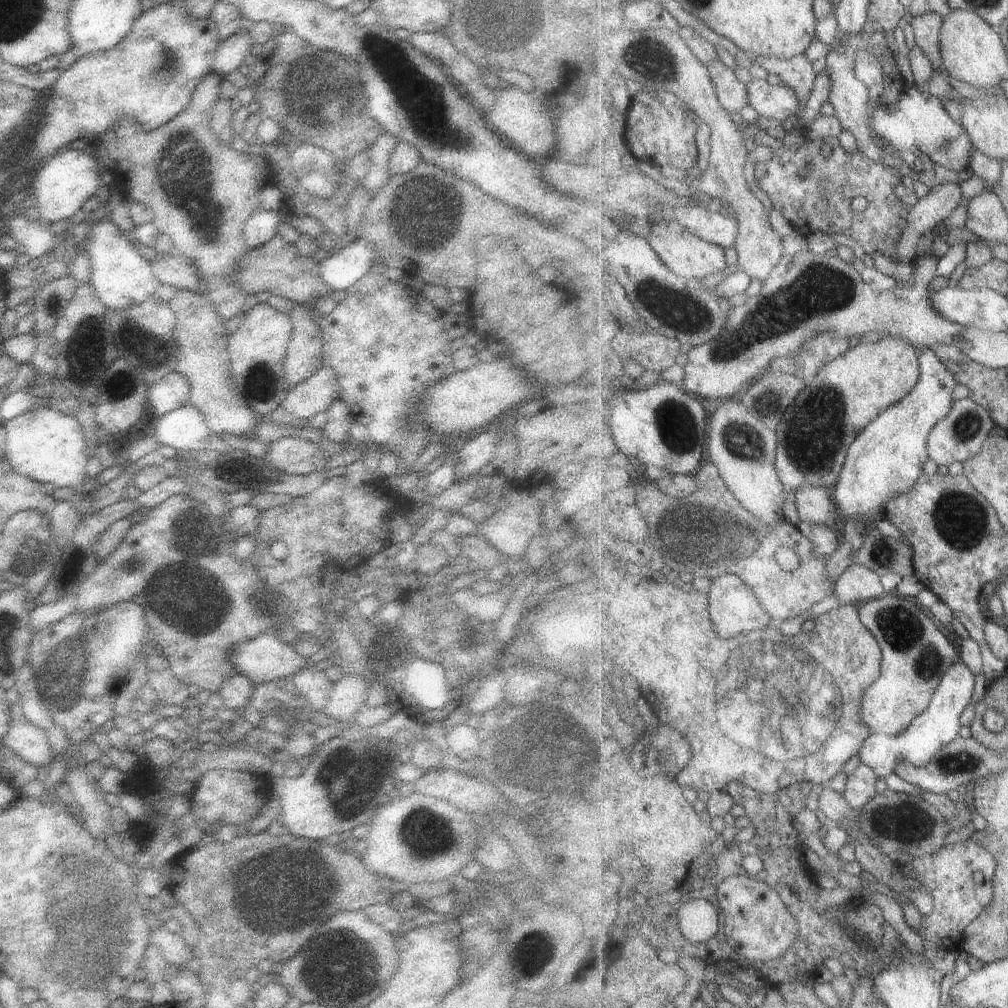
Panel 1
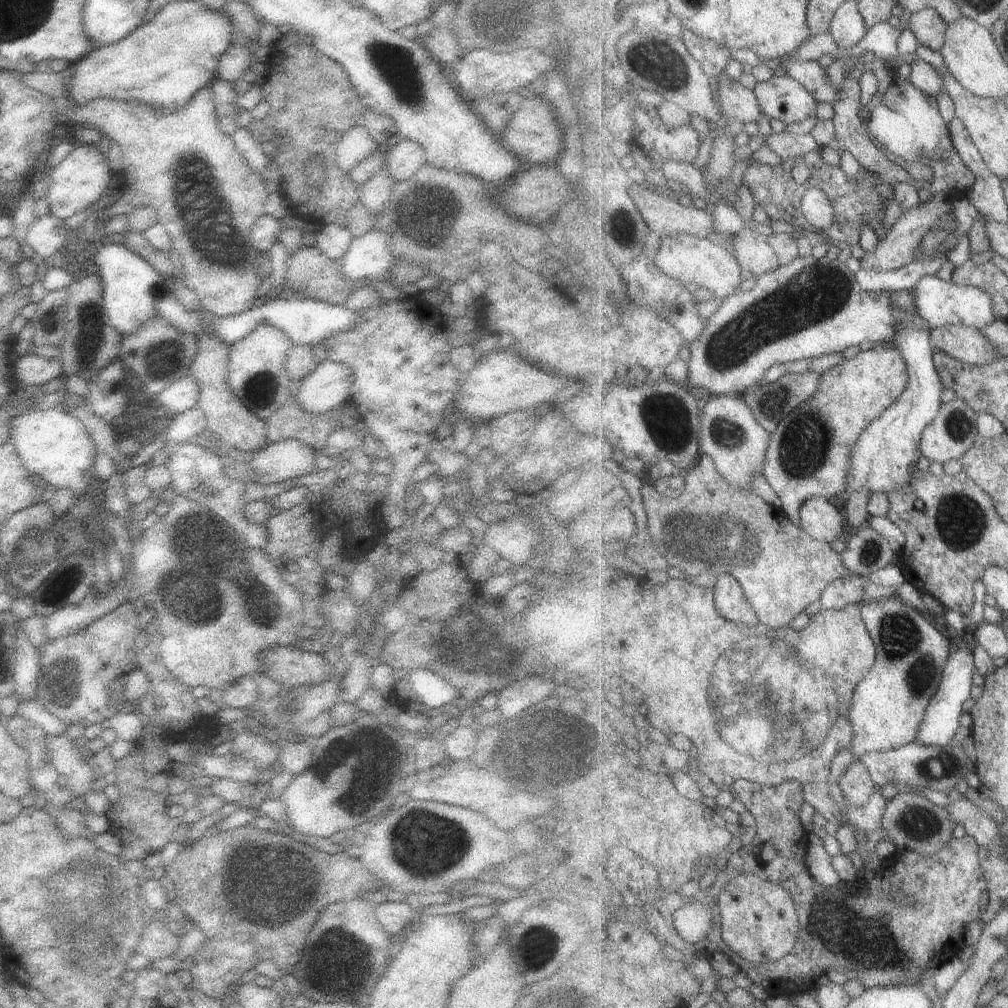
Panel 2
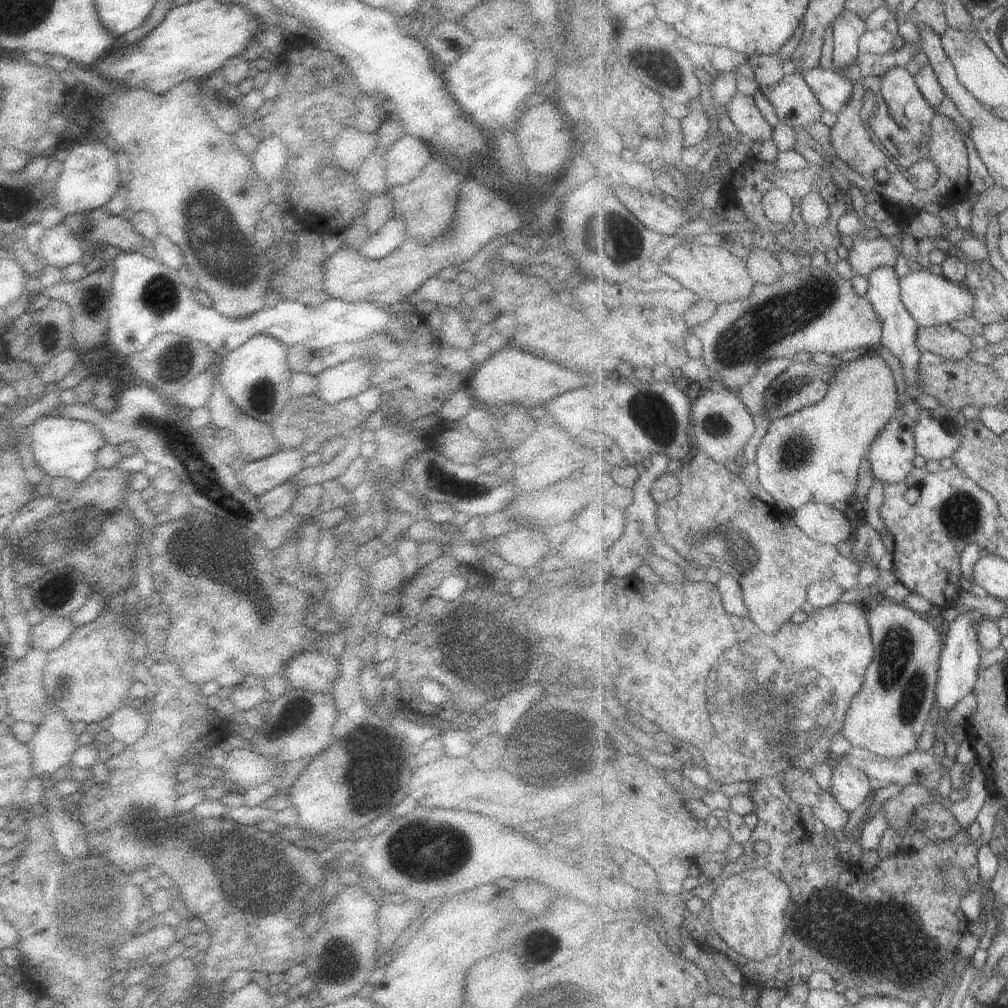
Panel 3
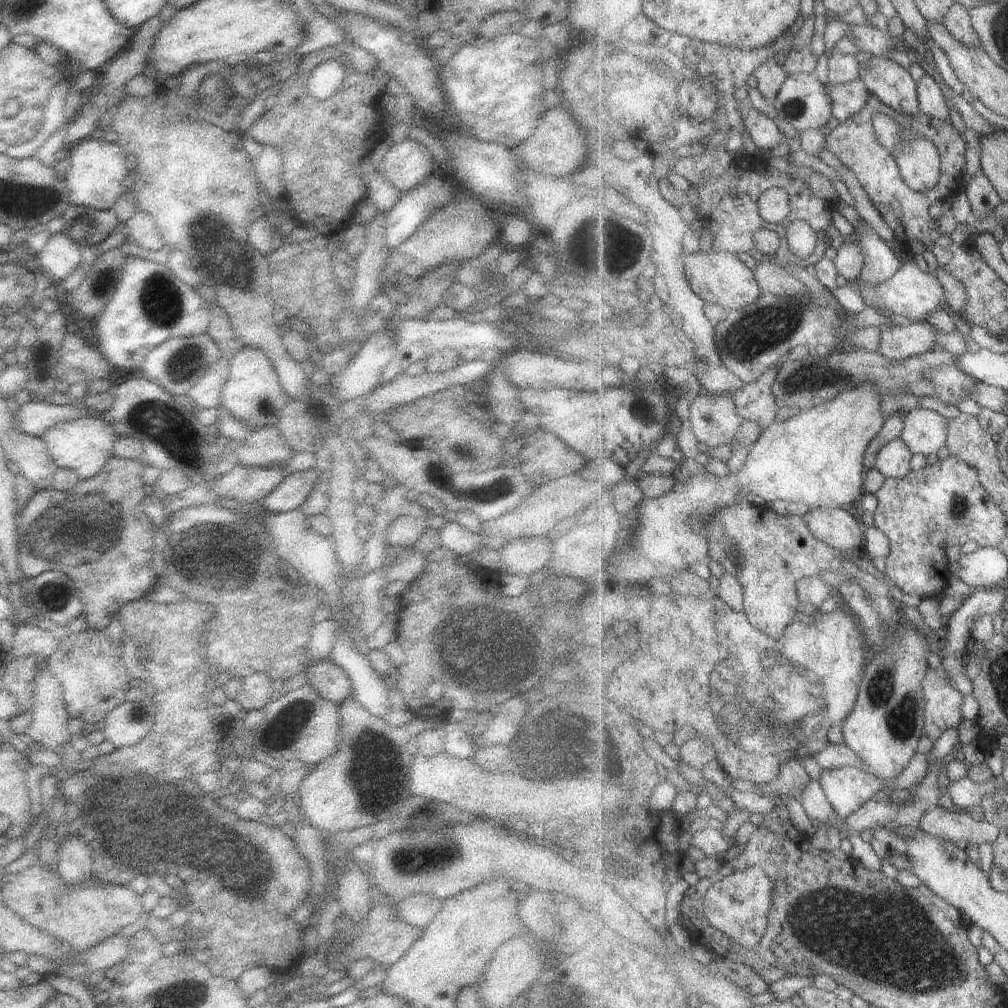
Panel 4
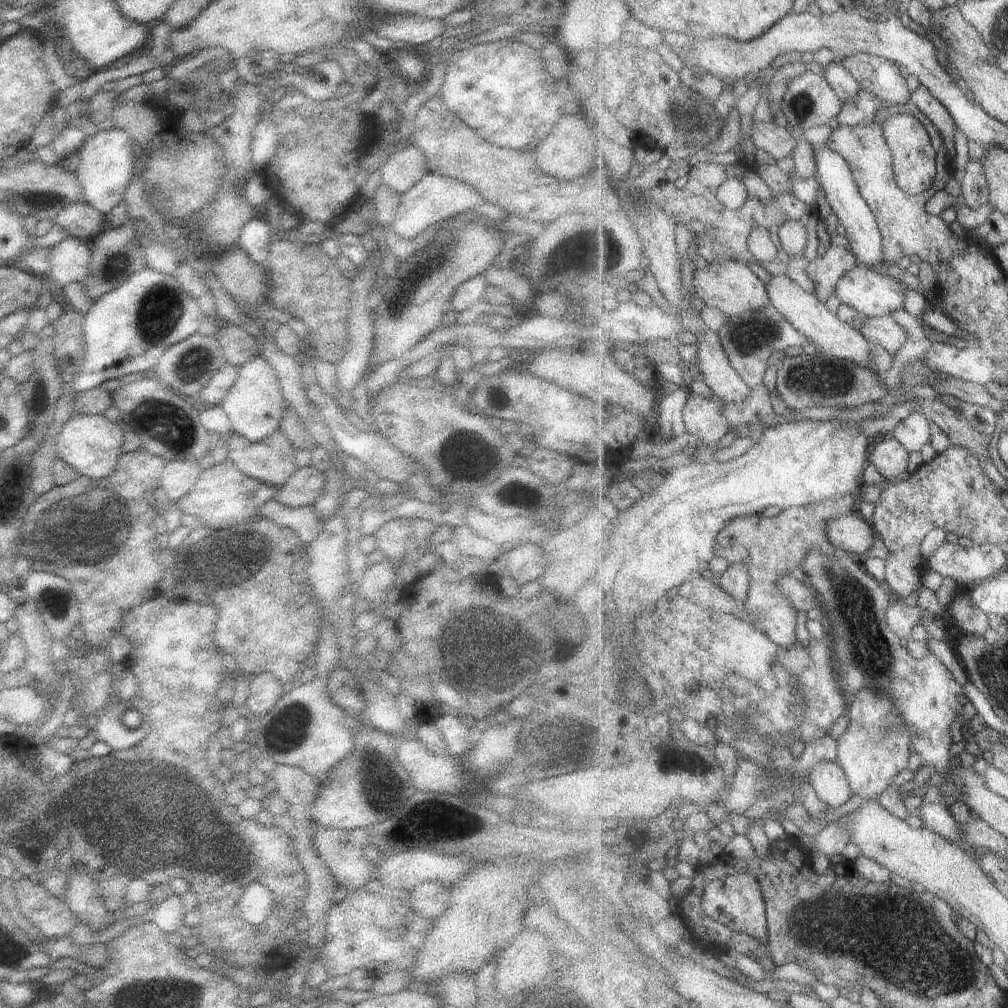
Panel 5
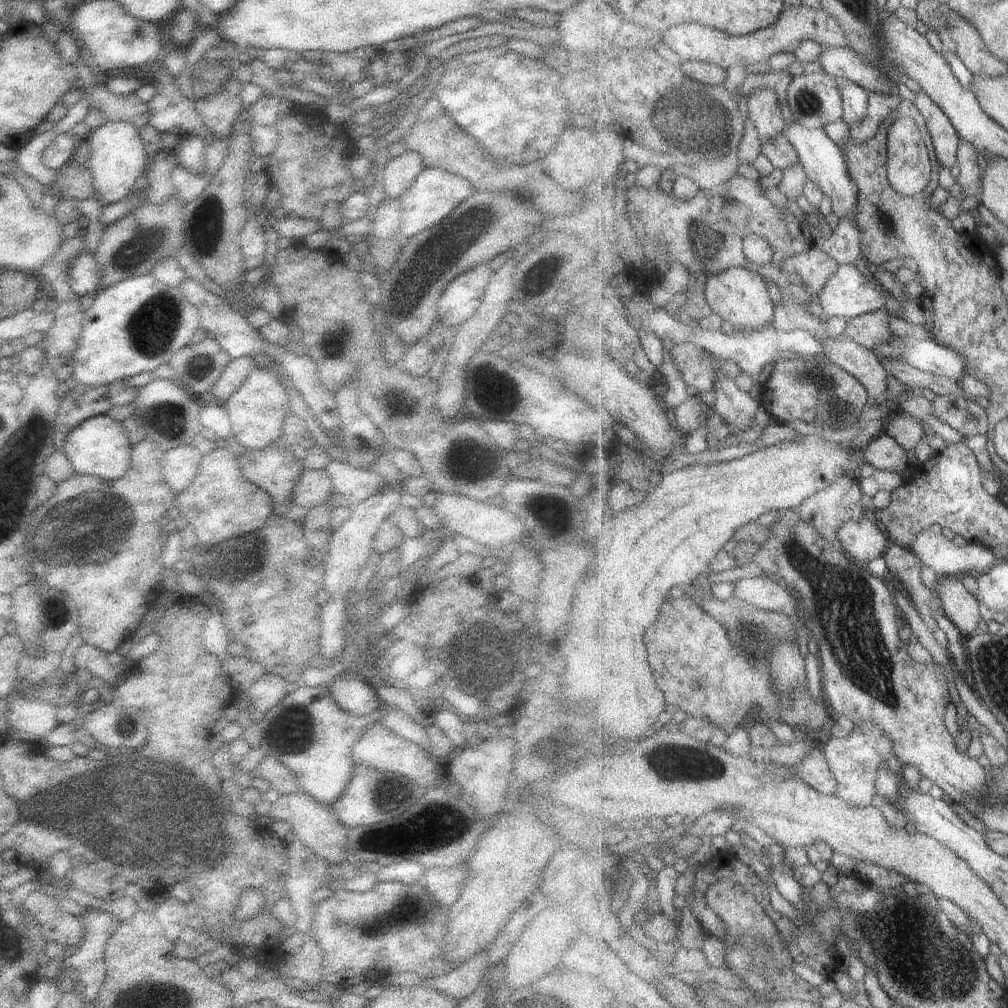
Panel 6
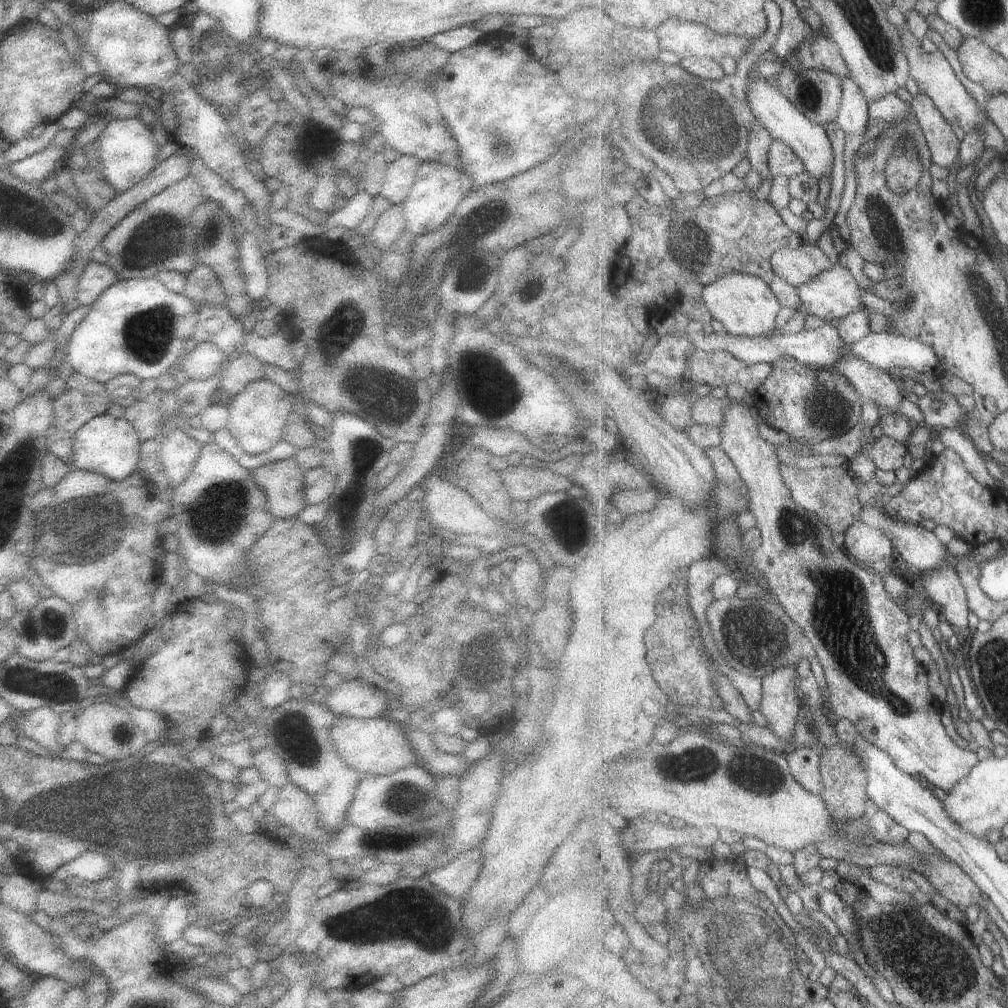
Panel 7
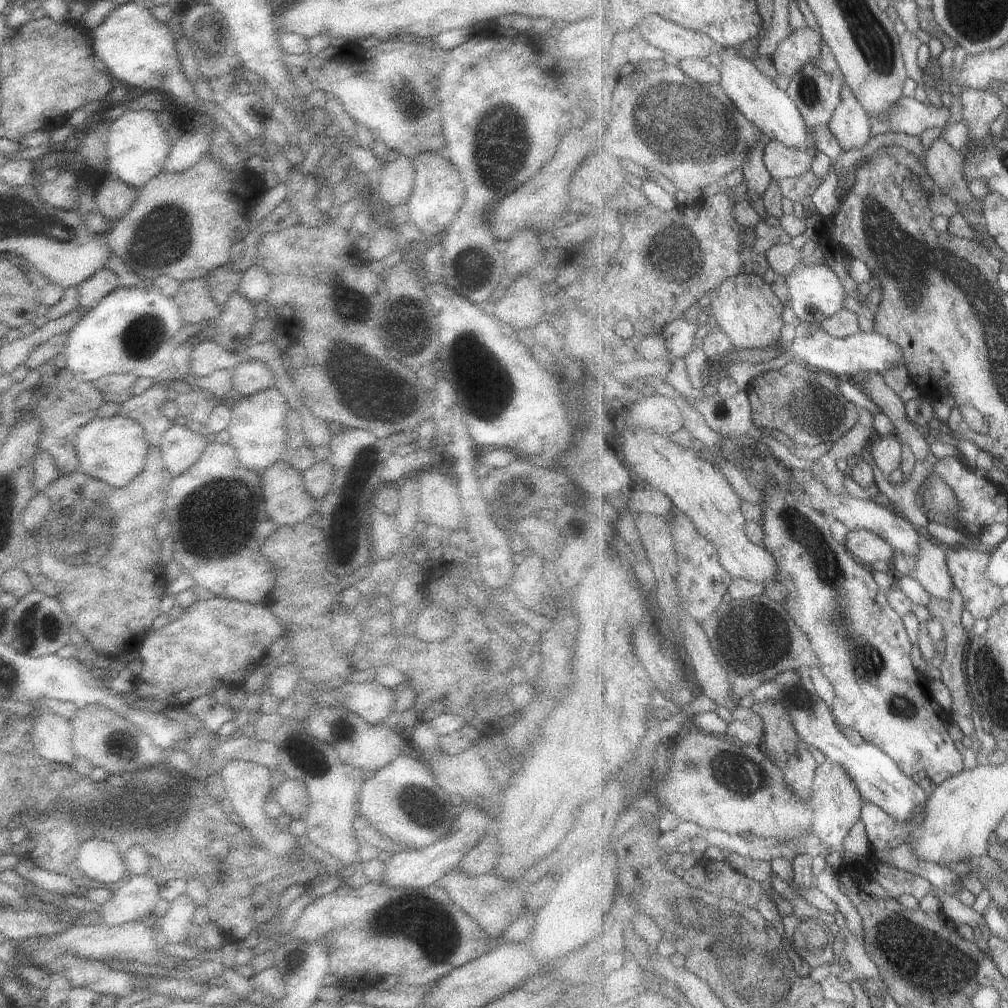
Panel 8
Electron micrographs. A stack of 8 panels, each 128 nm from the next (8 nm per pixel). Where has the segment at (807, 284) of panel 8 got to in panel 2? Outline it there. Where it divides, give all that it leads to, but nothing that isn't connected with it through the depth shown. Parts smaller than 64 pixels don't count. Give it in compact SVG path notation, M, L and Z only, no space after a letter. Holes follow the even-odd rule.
M925 275L918 280L913 290L916 292L918 311L932 324L932 328L951 324L982 329L995 323L998 318L992 296L973 285L960 285L953 280L945 281L939 276Z

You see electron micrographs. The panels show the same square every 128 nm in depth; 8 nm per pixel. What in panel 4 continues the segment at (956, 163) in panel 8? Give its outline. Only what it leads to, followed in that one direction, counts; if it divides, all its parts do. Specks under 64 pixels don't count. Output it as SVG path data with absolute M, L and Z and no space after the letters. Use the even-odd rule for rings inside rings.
M924 73L918 80L918 101L920 109L926 115L944 121L949 119L949 106L945 102L943 88L931 73Z

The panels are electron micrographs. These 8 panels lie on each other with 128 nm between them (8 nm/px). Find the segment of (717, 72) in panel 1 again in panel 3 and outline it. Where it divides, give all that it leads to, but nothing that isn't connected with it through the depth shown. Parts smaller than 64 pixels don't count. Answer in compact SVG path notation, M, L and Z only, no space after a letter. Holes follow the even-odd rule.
M736 92L727 104L727 115L740 134L746 134L755 142L765 142L775 136L771 124L757 108L753 95Z

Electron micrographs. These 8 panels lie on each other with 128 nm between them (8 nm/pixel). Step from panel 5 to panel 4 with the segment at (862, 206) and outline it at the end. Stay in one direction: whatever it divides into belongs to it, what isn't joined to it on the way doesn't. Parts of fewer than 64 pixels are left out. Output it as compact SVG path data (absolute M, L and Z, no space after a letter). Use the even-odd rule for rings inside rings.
M863 220L862 222L865 224L863 228L853 230L856 233L855 240L858 238L857 242L863 249L865 257L865 266L859 278L868 285L878 285L889 280L902 267L902 262L899 262L899 258L895 256L893 250L889 247L889 244L883 241L883 239L877 235L877 232L875 232L874 229L871 229L871 227L869 227L869 225L867 225Z

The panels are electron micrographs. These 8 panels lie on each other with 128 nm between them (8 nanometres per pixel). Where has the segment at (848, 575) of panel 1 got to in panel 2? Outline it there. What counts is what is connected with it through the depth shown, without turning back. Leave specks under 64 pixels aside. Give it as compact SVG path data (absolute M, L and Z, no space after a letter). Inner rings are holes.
M851 575L831 583L819 602L825 609L840 609L848 604L861 602L865 584L870 581L864 575Z

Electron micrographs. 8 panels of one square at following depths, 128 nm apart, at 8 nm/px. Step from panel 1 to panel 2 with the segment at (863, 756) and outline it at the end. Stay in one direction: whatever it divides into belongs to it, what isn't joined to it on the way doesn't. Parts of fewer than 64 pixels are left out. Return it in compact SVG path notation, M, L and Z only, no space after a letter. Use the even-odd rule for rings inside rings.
M971 634L958 635L955 638L955 649L953 654L948 658L948 663L944 666L940 687L929 703L924 722L921 723L920 731L917 733L915 740L915 742L926 747L948 745L956 739L959 739L963 733L961 727L962 715L964 714L963 705L969 700L969 696L973 692L973 676L975 676L978 668L975 664L974 643L972 642Z

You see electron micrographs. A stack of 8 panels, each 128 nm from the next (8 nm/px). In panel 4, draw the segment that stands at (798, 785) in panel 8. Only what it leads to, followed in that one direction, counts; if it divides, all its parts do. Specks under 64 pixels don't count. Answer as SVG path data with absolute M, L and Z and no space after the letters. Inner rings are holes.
M857 767L824 769L819 780L827 798L842 817L859 810L877 790L889 788L891 783Z

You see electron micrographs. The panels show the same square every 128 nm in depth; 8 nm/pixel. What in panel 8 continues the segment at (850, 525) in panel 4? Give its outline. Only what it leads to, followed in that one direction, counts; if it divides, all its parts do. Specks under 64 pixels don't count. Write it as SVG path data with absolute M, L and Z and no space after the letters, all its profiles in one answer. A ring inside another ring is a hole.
M857 529L848 532L844 544L861 564L873 567L876 562L891 561L896 550L882 536L874 532Z

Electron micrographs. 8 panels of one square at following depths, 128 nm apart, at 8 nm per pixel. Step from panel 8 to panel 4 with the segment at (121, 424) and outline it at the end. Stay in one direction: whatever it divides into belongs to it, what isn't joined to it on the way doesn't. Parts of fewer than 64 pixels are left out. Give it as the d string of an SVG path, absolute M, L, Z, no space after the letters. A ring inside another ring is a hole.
M93 416L58 422L39 438L45 443L47 454L56 468L75 471L79 481L95 476L105 466L107 459L113 456L112 448L117 440L113 429L105 421Z

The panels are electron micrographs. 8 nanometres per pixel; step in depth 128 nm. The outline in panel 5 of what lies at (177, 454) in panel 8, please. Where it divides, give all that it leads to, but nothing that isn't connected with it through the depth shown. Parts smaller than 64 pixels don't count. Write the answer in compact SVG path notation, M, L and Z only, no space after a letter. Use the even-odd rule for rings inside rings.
M169 460L166 462L159 487L163 489L170 503L178 504L179 500L190 492L200 474L200 467L195 460Z

